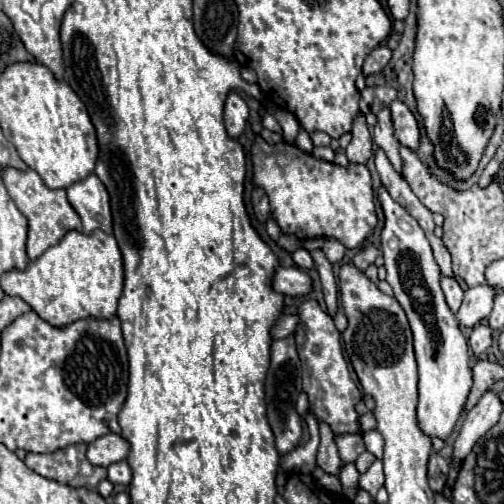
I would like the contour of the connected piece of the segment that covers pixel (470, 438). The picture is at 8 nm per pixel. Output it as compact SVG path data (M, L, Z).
M486 391L476 407L466 413L464 425L460 429L458 439L454 441L454 451L452 451L452 461L460 463L474 447L474 443L488 431L492 429L502 415L502 401L500 395L494 391Z

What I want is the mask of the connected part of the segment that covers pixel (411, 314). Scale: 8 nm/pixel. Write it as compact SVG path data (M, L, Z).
M380 185L378 199L384 211L384 227L380 233L384 267L388 271L386 281L394 289L394 297L406 311L406 317L414 335L414 353L418 361L418 423L420 429L430 437L448 439L454 425L458 423L466 397L472 387L472 369L468 365L468 343L460 331L454 313L444 301L440 289L440 267L434 259L430 241L420 229L418 221L392 199L386 185Z

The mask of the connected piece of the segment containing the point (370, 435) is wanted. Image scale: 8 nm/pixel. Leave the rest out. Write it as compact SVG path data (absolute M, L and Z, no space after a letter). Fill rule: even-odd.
M372 429L372 431L366 431L362 437L364 437L364 443L366 443L366 449L370 453L374 453L376 459L382 459L382 449L384 449L382 435L376 429Z

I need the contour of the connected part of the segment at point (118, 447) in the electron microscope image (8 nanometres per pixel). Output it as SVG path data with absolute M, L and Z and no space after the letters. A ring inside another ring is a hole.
M108 433L104 437L98 437L96 441L92 441L88 445L88 461L92 465L100 465L100 467L108 467L112 463L124 461L126 455L130 451L130 443L116 433Z

